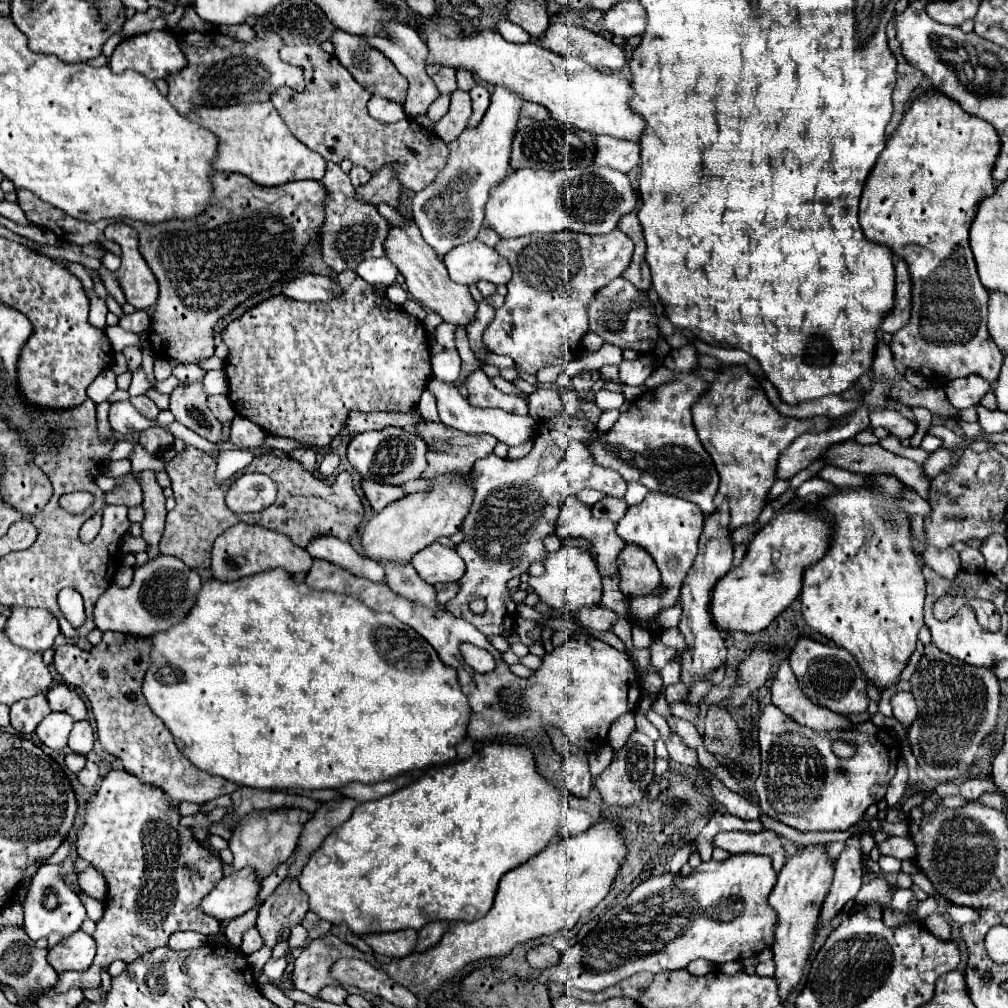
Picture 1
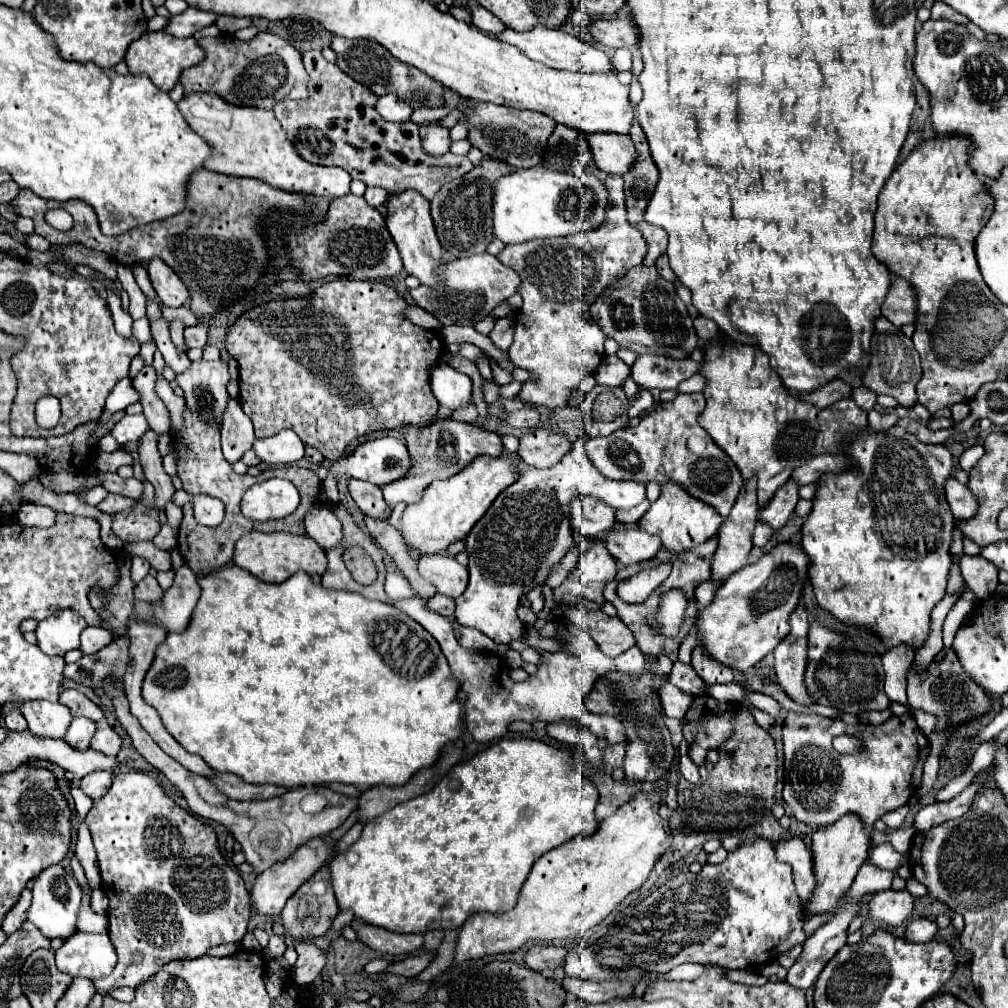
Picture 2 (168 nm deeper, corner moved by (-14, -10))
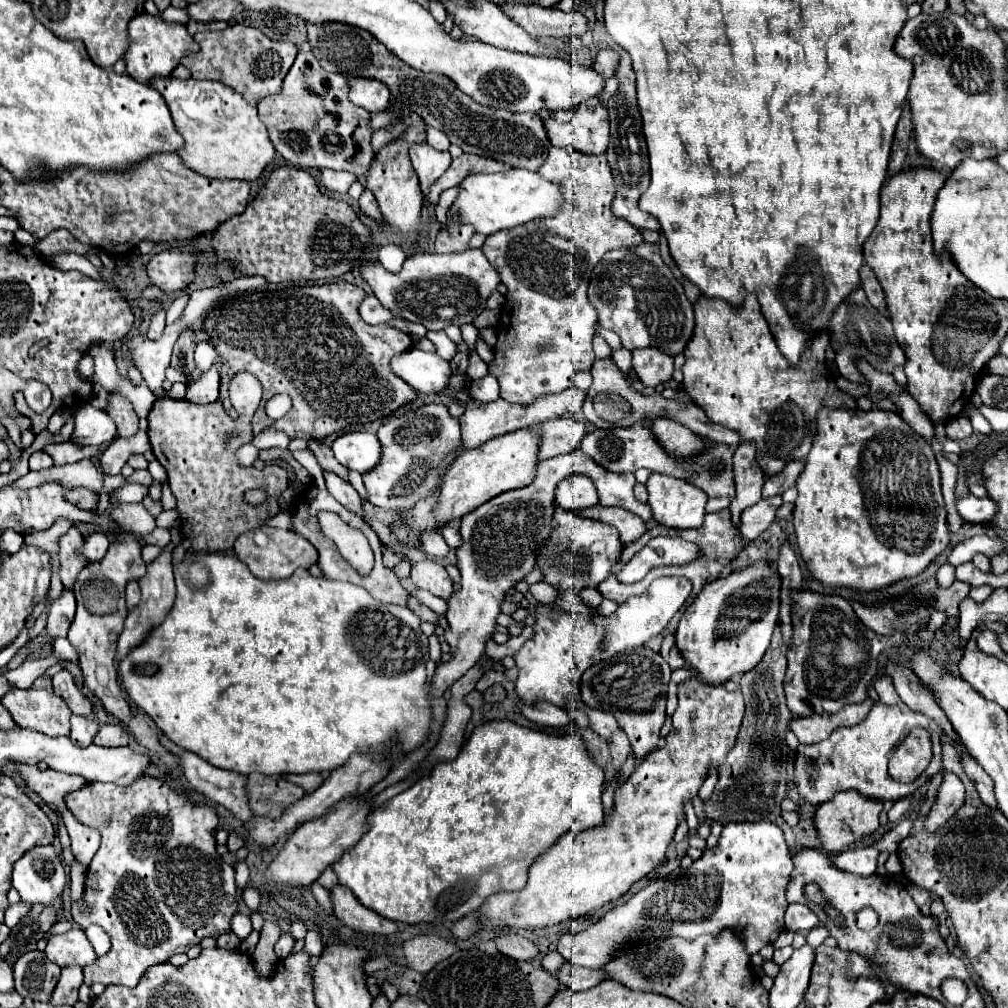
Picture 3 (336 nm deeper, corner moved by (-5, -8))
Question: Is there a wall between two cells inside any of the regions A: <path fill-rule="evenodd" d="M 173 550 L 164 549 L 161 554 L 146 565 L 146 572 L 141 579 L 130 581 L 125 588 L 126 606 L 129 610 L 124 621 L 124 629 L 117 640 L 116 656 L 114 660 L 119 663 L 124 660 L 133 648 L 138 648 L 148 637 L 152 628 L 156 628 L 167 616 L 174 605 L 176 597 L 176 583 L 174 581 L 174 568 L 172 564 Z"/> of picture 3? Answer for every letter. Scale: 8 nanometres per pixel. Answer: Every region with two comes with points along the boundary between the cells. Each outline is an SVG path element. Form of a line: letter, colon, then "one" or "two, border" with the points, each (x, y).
A: two, border (138, 580), (140, 600), (129, 611)

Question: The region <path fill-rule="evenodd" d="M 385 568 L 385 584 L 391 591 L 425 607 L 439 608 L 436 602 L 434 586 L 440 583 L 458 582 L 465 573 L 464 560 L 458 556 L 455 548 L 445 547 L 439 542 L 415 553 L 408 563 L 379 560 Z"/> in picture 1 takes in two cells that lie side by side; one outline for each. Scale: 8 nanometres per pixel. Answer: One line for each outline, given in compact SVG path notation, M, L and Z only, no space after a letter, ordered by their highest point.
M439 542L415 553L409 561L429 585L458 582L465 573L464 560L458 556L455 548L445 547Z
M379 560L385 568L385 584L391 591L425 607L439 608L434 586L418 575L411 563Z

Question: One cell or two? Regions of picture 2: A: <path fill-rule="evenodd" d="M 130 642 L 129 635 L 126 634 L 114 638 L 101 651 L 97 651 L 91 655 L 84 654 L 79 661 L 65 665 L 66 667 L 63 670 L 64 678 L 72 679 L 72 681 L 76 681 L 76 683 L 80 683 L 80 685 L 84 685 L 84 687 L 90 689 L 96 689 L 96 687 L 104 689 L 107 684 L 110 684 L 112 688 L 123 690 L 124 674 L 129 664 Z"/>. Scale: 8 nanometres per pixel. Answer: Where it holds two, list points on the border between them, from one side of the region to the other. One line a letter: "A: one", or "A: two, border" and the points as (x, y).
A: one

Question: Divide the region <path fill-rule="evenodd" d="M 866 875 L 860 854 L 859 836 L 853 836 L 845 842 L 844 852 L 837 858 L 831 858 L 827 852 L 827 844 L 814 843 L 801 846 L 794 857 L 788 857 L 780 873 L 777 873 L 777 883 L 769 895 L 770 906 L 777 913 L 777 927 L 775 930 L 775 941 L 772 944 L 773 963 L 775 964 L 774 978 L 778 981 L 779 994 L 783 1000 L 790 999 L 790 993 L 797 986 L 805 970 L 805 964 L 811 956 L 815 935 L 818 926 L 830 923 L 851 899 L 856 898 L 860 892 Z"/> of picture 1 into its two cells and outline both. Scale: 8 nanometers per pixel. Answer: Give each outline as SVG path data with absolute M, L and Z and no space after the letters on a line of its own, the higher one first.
M859 836L845 842L844 852L835 858L834 878L830 890L822 902L818 926L830 923L851 899L860 892L866 875L860 854Z
M814 843L801 846L794 857L786 859L782 870L777 873L776 886L769 895L770 906L777 913L775 941L771 948L776 968L773 977L778 981L783 1000L790 999L790 993L802 978L805 964L811 956L820 908L830 890L834 868L835 858L827 852L827 844Z

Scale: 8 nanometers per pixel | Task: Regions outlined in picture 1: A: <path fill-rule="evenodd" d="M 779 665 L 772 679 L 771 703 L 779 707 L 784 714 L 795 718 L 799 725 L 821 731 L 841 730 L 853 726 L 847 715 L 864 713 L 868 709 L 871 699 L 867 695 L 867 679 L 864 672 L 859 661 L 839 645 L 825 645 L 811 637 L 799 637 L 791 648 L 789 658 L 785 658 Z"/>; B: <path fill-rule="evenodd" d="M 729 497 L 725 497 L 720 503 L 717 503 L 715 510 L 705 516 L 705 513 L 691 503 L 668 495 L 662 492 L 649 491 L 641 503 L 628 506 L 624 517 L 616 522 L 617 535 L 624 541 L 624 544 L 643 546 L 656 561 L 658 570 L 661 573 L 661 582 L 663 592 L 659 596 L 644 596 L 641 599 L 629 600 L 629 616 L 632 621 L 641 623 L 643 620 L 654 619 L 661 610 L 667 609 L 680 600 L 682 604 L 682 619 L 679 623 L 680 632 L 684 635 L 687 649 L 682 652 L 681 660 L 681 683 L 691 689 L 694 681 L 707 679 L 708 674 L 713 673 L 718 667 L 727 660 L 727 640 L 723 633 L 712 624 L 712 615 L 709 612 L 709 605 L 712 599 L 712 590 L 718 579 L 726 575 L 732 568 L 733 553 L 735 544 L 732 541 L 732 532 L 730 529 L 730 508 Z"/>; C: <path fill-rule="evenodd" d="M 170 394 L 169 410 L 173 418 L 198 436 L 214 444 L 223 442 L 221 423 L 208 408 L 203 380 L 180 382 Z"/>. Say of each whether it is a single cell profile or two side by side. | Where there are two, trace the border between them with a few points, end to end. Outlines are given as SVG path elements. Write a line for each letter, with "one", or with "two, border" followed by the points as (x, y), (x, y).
A: two, border (789, 658), (788, 664), (795, 674), (802, 691), (818, 704), (846, 716)
B: two, border (705, 516), (698, 538), (697, 552), (681, 580), (679, 599)
C: one

